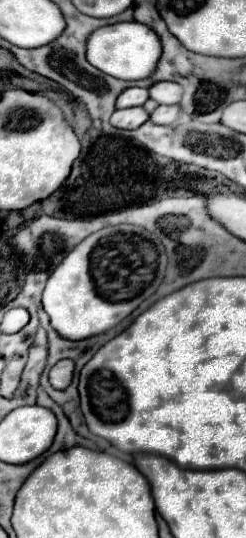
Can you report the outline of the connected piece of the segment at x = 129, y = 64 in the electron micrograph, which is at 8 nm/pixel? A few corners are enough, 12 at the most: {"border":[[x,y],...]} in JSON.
{"border":[[137,21],[101,27],[87,61],[127,81],[151,77],[159,37]]}

